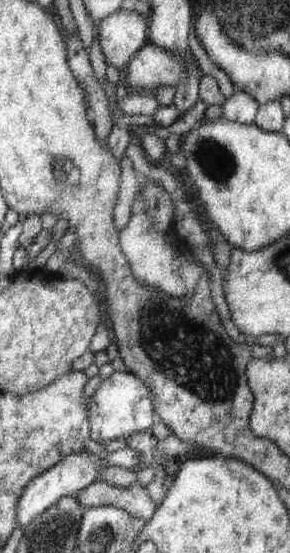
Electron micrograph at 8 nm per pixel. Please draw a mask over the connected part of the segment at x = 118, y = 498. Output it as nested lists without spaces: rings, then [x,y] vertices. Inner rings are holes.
[[[97,480],[76,492],[74,497],[80,500],[83,507],[116,506],[146,522],[154,517],[157,510],[157,504],[148,494],[147,487],[138,482],[122,488]]]

